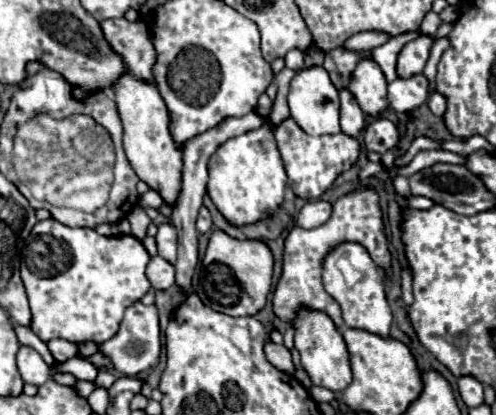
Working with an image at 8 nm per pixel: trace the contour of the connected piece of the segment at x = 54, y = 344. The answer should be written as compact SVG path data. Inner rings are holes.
M53 339L46 343L53 357L58 362L65 362L78 355L78 346L63 339Z

